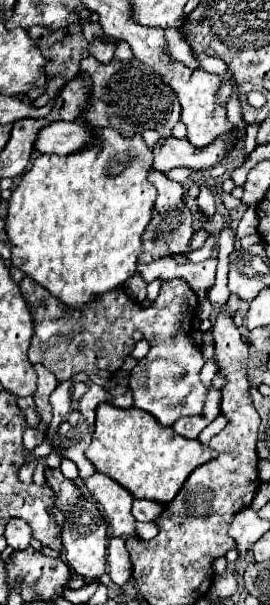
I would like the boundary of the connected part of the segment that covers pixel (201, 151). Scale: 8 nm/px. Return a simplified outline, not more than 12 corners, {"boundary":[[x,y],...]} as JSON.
{"boundary":[[169,138],[153,150],[159,172],[185,166],[203,170],[225,160],[237,146],[229,140],[195,148],[189,140]]}

